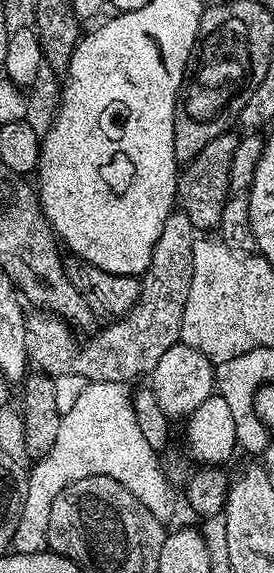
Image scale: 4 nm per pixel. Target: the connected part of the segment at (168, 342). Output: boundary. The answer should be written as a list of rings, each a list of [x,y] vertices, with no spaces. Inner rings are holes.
[[[172,210],[161,238],[157,238],[153,258],[141,277],[141,294],[129,316],[116,319],[108,328],[91,336],[80,348],[71,341],[72,325],[58,316],[42,310],[27,312],[25,350],[27,359],[36,369],[48,376],[77,374],[88,382],[128,383],[138,376],[146,377],[161,362],[169,346],[180,343],[181,314],[189,298],[189,286],[193,278],[193,246],[197,229],[181,210]]]

